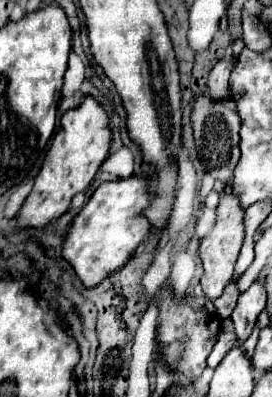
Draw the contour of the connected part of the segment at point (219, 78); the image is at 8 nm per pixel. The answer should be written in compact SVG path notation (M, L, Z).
M223 57L213 67L213 71L209 75L209 81L207 81L207 93L213 99L229 101L229 73L233 71L235 63L237 63L237 57Z

